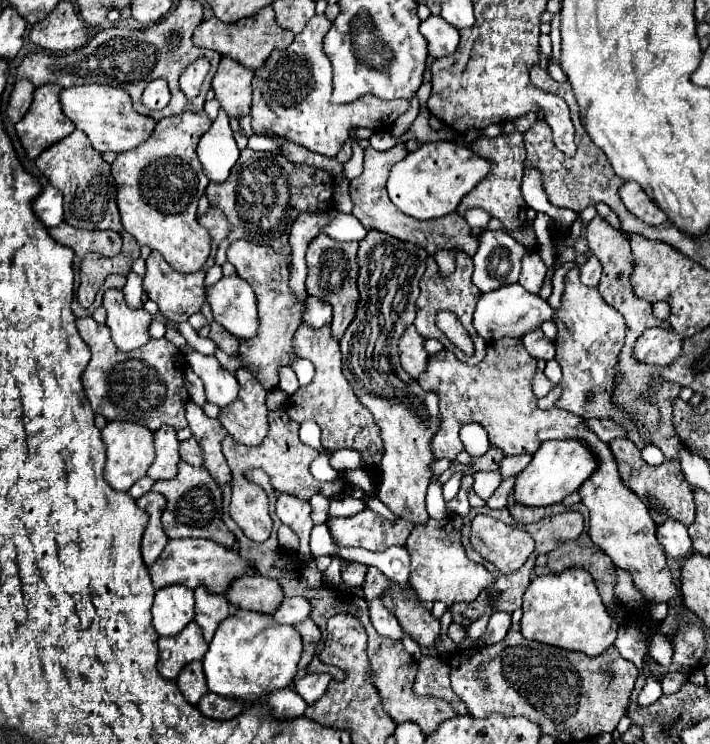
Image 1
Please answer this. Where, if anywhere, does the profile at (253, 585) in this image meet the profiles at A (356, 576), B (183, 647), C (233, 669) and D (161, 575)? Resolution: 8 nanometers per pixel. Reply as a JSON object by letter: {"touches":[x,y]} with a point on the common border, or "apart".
{"A":"apart","B":"apart","C":{"touches":[254,610]},"D":{"touches":[235,577]}}

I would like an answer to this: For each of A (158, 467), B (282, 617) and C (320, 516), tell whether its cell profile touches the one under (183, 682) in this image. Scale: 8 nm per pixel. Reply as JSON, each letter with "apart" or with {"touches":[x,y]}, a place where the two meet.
{"A":"apart","B":"apart","C":"apart"}

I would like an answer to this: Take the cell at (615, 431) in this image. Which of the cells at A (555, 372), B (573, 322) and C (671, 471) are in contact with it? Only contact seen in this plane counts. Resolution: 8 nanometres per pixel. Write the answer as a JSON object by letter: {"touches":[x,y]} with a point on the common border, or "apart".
{"A":"apart","B":{"touches":[609,418]},"C":{"touches":[618,437]}}

